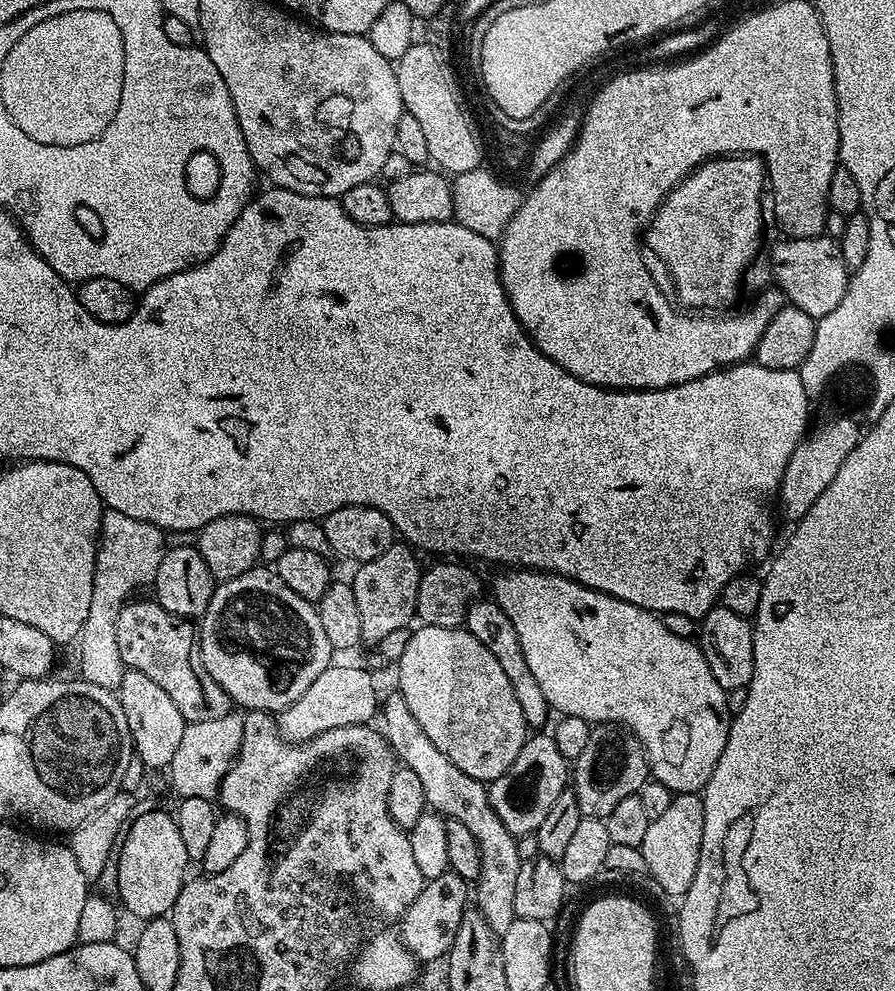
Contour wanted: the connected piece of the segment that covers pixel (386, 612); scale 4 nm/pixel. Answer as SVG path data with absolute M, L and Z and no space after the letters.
M394 542L378 558L359 565L350 576L354 599L358 601L358 615L362 617L361 641L373 646L398 627L409 627L416 614L416 599L420 585L422 564L416 561L417 553L407 543Z

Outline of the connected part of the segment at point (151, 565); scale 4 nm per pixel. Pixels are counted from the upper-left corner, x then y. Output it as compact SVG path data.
M113 508L101 515L90 610L74 644L74 648L80 651L79 679L94 682L94 686L102 686L102 690L116 692L119 689L126 669L122 654L118 654L118 614L135 588L143 584L151 585L155 581L158 566L166 551L164 535L158 526L150 522L138 522L138 518L130 518L127 514L118 514L118 510Z

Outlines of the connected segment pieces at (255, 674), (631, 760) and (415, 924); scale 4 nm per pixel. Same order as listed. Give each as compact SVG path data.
M264 566L251 568L246 574L238 574L238 578L217 583L204 615L198 620L199 667L203 675L219 686L240 710L269 714L283 712L306 694L310 682L314 682L314 678L333 663L332 656L334 650L322 631L322 622L318 622L316 604L294 594L294 590L290 590L275 571Z
M598 724L589 731L582 754L571 765L570 791L578 798L581 817L607 818L622 798L637 795L649 778L648 759L639 738L621 725Z
M446 871L438 878L427 881L422 894L418 894L414 902L410 902L410 906L404 911L399 921L398 935L404 941L404 945L412 951L417 961L443 961L452 949L454 934L458 934L460 919L464 916L469 904L469 881L462 879L456 872Z

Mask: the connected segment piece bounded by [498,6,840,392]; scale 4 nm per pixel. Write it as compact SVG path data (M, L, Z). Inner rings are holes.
M796 6L796 8L794 8L794 12L780 12L780 20L776 20L776 22L774 22L774 20L768 20L768 18L764 18L764 20L748 20L748 24L747 24L747 25L746 25L746 26L745 26L745 28L740 28L740 33L737 33L737 32L731 32L731 35L727 35L727 37L728 37L728 39L729 39L729 40L730 40L730 42L722 42L722 41L721 41L721 40L719 40L719 39L717 39L717 40L716 40L716 41L715 41L715 44L714 44L714 45L713 45L713 46L715 46L715 47L714 47L714 48L712 48L712 47L713 47L713 46L708 46L708 47L705 47L705 48L704 48L704 49L703 49L703 51L701 51L701 52L700 52L700 53L699 53L699 54L696 54L696 55L700 55L700 54L701 54L701 56L696 56L696 55L693 55L693 56L692 56L692 57L691 57L691 58L684 58L684 59L681 59L681 60L684 60L684 61L682 61L682 62L681 62L681 64L672 64L672 65L670 65L670 66L669 66L669 68L636 68L636 69L634 69L634 70L633 70L633 72L620 72L620 73L618 73L618 74L617 74L617 76L616 76L616 77L614 77L614 78L613 78L613 80L608 80L608 81L606 81L606 82L605 82L605 84L604 84L604 85L602 85L602 86L601 86L601 88L600 88L600 89L598 89L598 90L597 90L597 92L596 92L596 97L594 97L594 98L593 98L593 100L592 100L592 101L590 101L590 102L589 102L589 100L588 100L588 101L587 101L587 104L586 104L586 107L585 107L585 110L584 110L584 115L583 115L583 120L582 120L582 122L581 122L581 124L580 124L580 132L579 132L579 133L578 133L578 134L577 134L577 136L576 136L576 140L575 140L575 142L573 142L573 144L572 144L572 148L571 148L571 149L570 149L570 150L569 150L569 152L568 152L568 153L566 153L566 154L565 154L565 156L564 156L564 157L562 157L562 158L561 158L561 160L560 160L560 161L558 161L558 163L557 163L557 164L556 164L556 165L554 165L554 166L553 166L553 168L552 168L552 169L551 169L551 170L549 170L549 172L548 172L548 173L547 173L547 174L545 174L545 176L544 176L544 177L542 177L542 179L540 179L540 180L538 180L538 181L536 181L536 183L533 183L533 184L532 184L532 185L531 185L531 188L530 188L530 189L532 189L532 193L530 193L530 194L529 194L529 196L527 196L527 195L525 195L525 196L524 196L524 197L523 197L523 199L521 199L521 202L520 202L520 205L519 205L519 206L518 206L518 210L517 210L517 211L516 211L516 212L515 212L515 214L513 214L513 215L512 215L512 217L511 217L511 218L510 218L510 220L509 220L509 222L508 222L508 224L506 224L506 225L505 225L505 226L504 226L504 230L503 230L503 233L502 233L502 235L501 235L501 237L500 237L500 239L499 239L499 241L498 241L498 251L499 251L499 254L500 254L500 281L501 281L501 282L502 282L502 286L503 286L503 287L504 287L504 289L505 289L505 290L506 290L506 294L507 294L507 295L508 295L508 300L509 300L509 301L510 301L510 302L511 302L511 304L512 304L512 309L513 309L513 310L514 310L514 314L515 314L515 315L516 315L516 320L517 320L517 321L518 321L518 323L519 323L519 324L521 324L521 325L522 325L522 326L523 326L523 327L524 327L524 332L525 332L525 333L526 333L526 334L527 334L527 335L528 335L528 336L529 336L529 337L530 337L530 338L531 338L531 340L533 340L533 341L534 341L534 343L536 343L536 345L537 345L537 346L538 346L538 350L542 350L542 354L546 354L546 358L550 358L550 359L551 359L551 360L553 360L553 361L554 361L554 362L558 362L558 366L562 366L562 370L566 370L566 371L567 371L567 372L569 372L569 373L570 373L570 374L574 374L574 378L578 378L578 379L579 379L579 380L581 380L581 381L582 381L582 382L590 382L590 383L591 383L591 384L593 384L593 385L594 385L594 386L598 386L598 387L599 387L599 388L625 388L625 389L626 389L626 390L642 390L642 391L643 391L643 392L645 392L645 391L646 391L646 390L658 390L658 389L659 389L659 388L669 388L669 387L670 387L670 386L678 386L678 385L679 385L679 384L681 384L681 383L682 383L682 382L694 382L694 378L702 378L702 377L703 377L703 376L705 376L705 375L706 375L706 374L710 374L710 373L711 373L711 372L715 372L715 371L716 371L716 369L718 369L718 368L727 368L727 367L728 367L728 365L729 365L729 364L739 364L739 363L741 363L741 362L744 362L744 361L747 361L747 360L748 360L748 359L749 359L749 357L751 357L751 356L752 356L752 355L753 355L753 353L755 353L755 351L756 351L756 347L757 347L757 346L758 346L758 342L759 342L759 341L760 341L760 339L761 339L761 338L762 338L762 334L763 334L763 333L764 333L764 331L766 331L766 326L770 326L770 318L771 318L771 317L772 317L772 316L773 316L773 315L774 315L774 314L778 314L778 310L782 310L782 309L783 309L783 308L785 308L785 306L786 306L786 297L785 297L785 295L784 295L784 293L783 293L783 292L781 292L781 291L780 291L780 290L781 290L781 288L783 288L783 286L784 286L784 280L780 280L780 272L776 272L776 268L780 268L780 264L776 264L776 252L780 252L780 248L788 248L788 244L800 244L800 243L803 243L803 239L804 239L804 238L810 238L810 237L811 237L811 236L823 236L823 235L825 235L825 232L826 232L826 228L824 228L824 223L826 223L826 222L827 222L827 220L828 220L828 216L829 216L829 217L830 217L830 209L829 209L829 206L828 206L828 195L829 195L829 194L830 194L830 178L831 178L831 177L832 177L832 175L833 175L833 174L834 174L834 170L835 170L835 169L836 169L836 168L837 168L837 167L838 167L838 161L839 161L839 160L840 160L840 105L839 105L839 103L838 103L838 89L837 89L837 88L836 88L836 87L835 87L835 86L834 86L834 78L833 78L833 77L832 77L832 54L831 54L831 52L830 52L830 51L828 51L828 50L827 50L827 47L826 47L826 40L825 40L825 39L824 39L824 38L821 38L821 37L820 37L820 24L819 24L819 23L818 23L818 21L816 21L816 20L812 20L812 16L810 16L810 14L808 14L808 12L804 12L804 6ZM733 154L758 154L758 155L759 155L759 157L760 157L760 159L761 159L761 160L763 160L763 161L764 161L764 163L765 163L765 165L766 165L766 180L767 180L767 183L768 183L768 184L769 184L769 185L770 185L770 196L771 196L771 192L772 192L772 204L773 204L773 206L774 206L774 207L776 207L776 216L777 216L777 218L778 218L778 219L780 219L780 224L781 224L781 226L782 226L782 227L784 227L784 232L768 232L768 230L761 230L761 231L760 231L760 233L758 233L758 234L757 234L757 236L756 236L756 248L753 248L753 249L752 249L752 255L750 255L750 256L748 256L748 260L745 260L745 262L744 262L744 266L743 266L743 268L741 268L741 269L740 269L740 273L737 273L737 277L736 277L736 282L735 282L735 288L733 288L733 294L732 294L732 296L729 296L729 297L728 297L728 300L726 300L726 301L723 301L723 302L721 302L721 303L714 303L714 304L691 304L691 303L688 303L688 302L687 302L687 300L684 300L684 298L683 298L683 296L681 296L681 292L680 292L680 285L679 285L679 281L678 281L678 279L677 279L677 278L676 278L676 273L673 273L673 274L671 274L671 275L670 275L670 276L668 276L668 292L669 292L669 296L670 296L670 301L668 301L668 296L667 296L667 294L666 294L666 293L664 293L664 292L663 292L663 290L662 290L662 289L660 289L660 288L659 288L659 286L658 286L658 285L656 285L656 280L655 280L655 278L654 278L654 277L652 277L652 272L651 272L651 270L650 270L650 269L648 269L648 264L647 264L647 262L646 262L646 261L644 261L644 256L645 256L645 257L646 257L646 252L645 252L645 249L644 249L644 248L643 248L643 247L642 247L642 222L647 222L647 221L649 221L649 220L651 220L651 218L652 218L652 215L653 215L653 214L655 214L655 212L656 212L656 211L658 211L658 210L659 210L659 208L660 208L660 203L661 203L661 202L663 202L663 201L664 201L664 200L665 200L665 199L666 199L666 197L668 197L668 194L669 194L669 192L671 192L671 191L672 191L672 189L673 189L673 188L677 188L677 186L679 186L679 185L680 185L680 184L681 184L681 182L683 182L683 180L684 180L684 179L686 179L686 177L688 177L688 176L689 176L689 174L691 174L691 173L692 173L692 171L693 171L693 170L694 170L694 169L696 169L696 167L698 167L698 165L700 165L700 164L702 164L702 163L704 163L704 161L705 161L705 160L714 160L714 159L716 159L716 157L718 157L718 156L730 156L730 155L733 155ZM749 295L750 295L750 296L752 296L752 297L754 297L754 298L756 298L756 297L758 297L758 298L757 298L757 300L756 300L756 301L754 301L754 302L753 302L753 304L752 304L752 305L750 305L750 306L749 306L749 308L748 308L748 312L740 312L740 308L741 308L741 306L742 306L742 302L743 302L743 300L744 300L744 298L746 298L746 297L748 297L748 296L749 296Z

